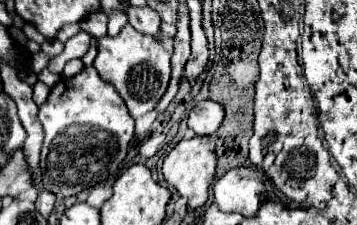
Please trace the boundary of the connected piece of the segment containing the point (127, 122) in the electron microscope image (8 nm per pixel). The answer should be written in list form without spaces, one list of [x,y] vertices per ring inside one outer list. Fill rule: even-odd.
[[[88,66],[80,74],[72,78],[60,78],[60,82],[50,90],[48,100],[40,106],[38,118],[44,126],[44,144],[42,144],[42,156],[40,156],[40,168],[42,168],[42,186],[56,194],[58,198],[76,196],[82,190],[88,190],[90,186],[96,186],[100,182],[106,182],[120,166],[128,152],[128,144],[134,136],[134,118],[128,114],[124,100],[120,94],[104,82],[98,72]],[[64,170],[76,170],[78,178],[62,178]]]

